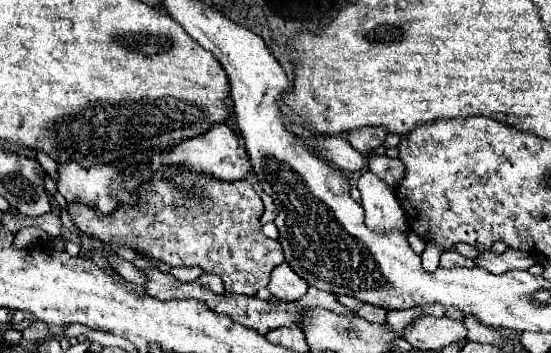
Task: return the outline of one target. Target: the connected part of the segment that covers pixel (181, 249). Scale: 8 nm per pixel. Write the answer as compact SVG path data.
M168 170L166 174L156 174L154 180L138 190L136 206L120 206L110 218L98 218L94 210L86 206L66 206L74 224L88 236L104 242L136 250L142 256L156 258L168 266L200 266L204 272L222 278L226 292L254 296L262 286L268 286L270 272L284 262L284 254L278 240L270 240L262 234L260 216L264 214L264 204L250 180L238 182L218 182L210 176L190 174L188 170Z

